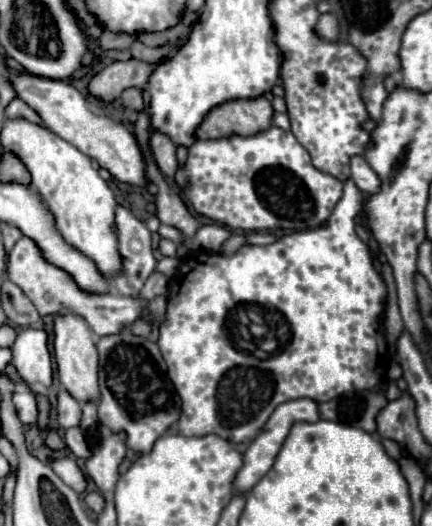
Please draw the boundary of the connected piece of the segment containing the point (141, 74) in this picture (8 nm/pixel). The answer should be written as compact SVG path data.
M139 59L113 61L91 79L89 91L99 99L113 101L127 87L145 87L153 69L155 69L153 63L145 63Z

